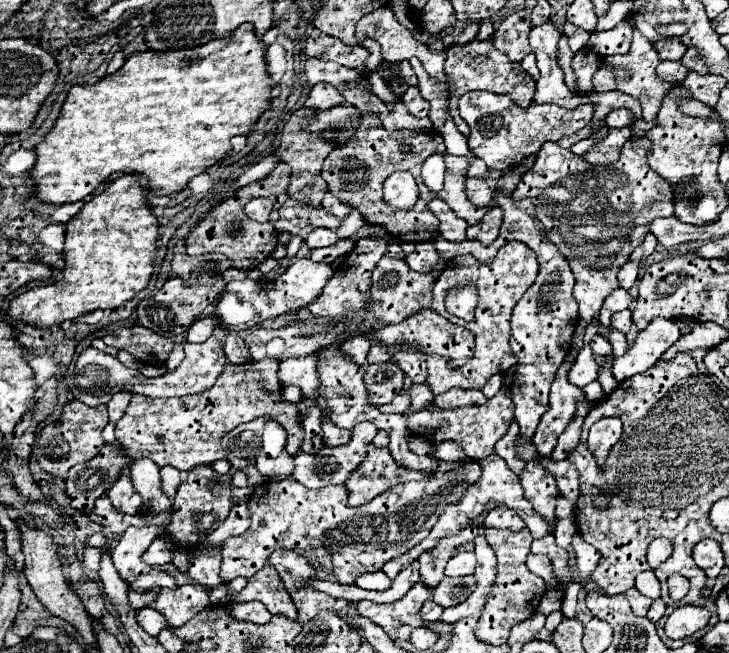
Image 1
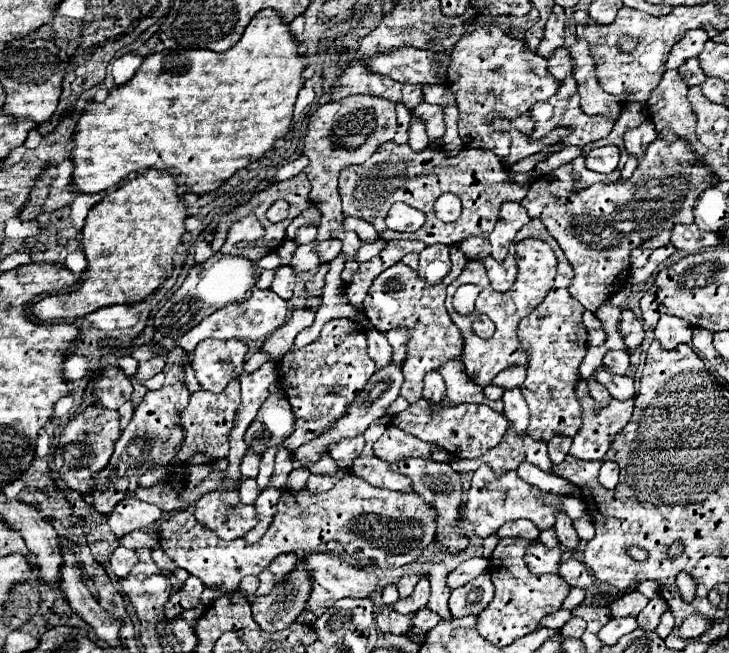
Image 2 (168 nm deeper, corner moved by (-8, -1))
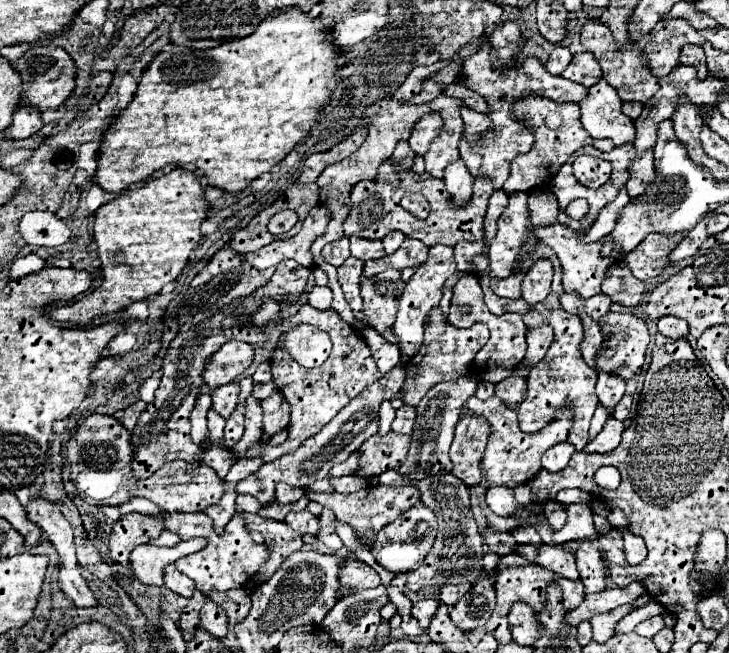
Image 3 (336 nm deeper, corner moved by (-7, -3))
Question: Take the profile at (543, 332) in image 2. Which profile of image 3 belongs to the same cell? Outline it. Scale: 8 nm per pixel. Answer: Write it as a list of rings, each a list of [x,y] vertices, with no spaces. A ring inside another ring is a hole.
[[[541,240],[538,241],[535,248],[531,253],[522,257],[520,273],[513,273],[505,279],[491,279],[491,286],[495,295],[517,299],[517,297],[521,297],[521,291],[519,291],[521,279],[523,279],[523,275],[529,270],[529,267],[533,265],[535,259],[549,259],[553,261],[553,267],[555,267],[555,277],[553,277],[551,293],[547,295],[545,301],[533,305],[527,311],[527,315],[523,315],[523,321],[525,321],[525,325],[529,329],[535,329],[535,327],[541,327],[541,325],[547,323],[547,325],[551,325],[555,337],[553,337],[551,347],[547,349],[543,361],[529,371],[529,377],[527,377],[527,397],[525,397],[523,405],[517,409],[519,425],[521,425],[521,431],[525,431],[525,433],[537,433],[539,429],[543,429],[545,425],[549,425],[555,419],[557,411],[569,409],[569,411],[573,411],[573,419],[571,419],[573,425],[571,425],[571,433],[569,433],[567,441],[571,445],[575,445],[577,451],[581,451],[587,445],[587,441],[589,441],[589,421],[591,421],[591,417],[595,413],[595,407],[599,403],[599,399],[595,395],[597,371],[591,369],[583,361],[583,357],[581,357],[583,325],[579,321],[579,315],[571,315],[571,313],[563,311],[563,307],[561,307],[561,295],[565,291],[563,291],[563,285],[561,285],[559,257]]]

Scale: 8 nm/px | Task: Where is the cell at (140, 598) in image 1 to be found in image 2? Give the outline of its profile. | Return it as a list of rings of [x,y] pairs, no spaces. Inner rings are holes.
[[[188,577],[188,589],[182,587],[174,595],[170,595],[170,603],[166,603],[166,617],[176,619],[186,609],[194,609],[200,603],[200,595],[204,591],[204,585],[196,577]]]

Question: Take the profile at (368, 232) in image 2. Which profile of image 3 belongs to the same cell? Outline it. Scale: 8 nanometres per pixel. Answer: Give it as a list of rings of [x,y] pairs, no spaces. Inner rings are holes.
[[[349,237],[349,241],[351,241],[351,255],[361,261],[385,255],[381,241],[367,241],[365,237]]]

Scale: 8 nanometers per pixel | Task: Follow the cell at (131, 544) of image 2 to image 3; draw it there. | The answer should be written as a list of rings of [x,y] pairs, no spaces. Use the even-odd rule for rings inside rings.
[[[165,531],[165,533],[161,533],[157,539],[153,539],[151,543],[157,545],[157,547],[173,547],[173,545],[179,543],[179,535],[175,535],[175,533],[171,533],[171,531]]]

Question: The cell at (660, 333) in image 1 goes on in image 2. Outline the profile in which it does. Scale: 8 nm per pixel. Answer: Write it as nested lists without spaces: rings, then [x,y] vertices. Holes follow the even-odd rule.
[[[662,315],[656,329],[654,329],[654,337],[662,343],[664,349],[674,349],[680,343],[690,343],[692,327],[680,317]]]

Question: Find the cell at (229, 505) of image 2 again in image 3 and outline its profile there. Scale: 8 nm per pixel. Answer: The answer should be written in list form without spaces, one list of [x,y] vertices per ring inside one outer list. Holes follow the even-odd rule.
[[[239,513],[247,525],[249,531],[259,531],[265,537],[265,543],[271,547],[271,559],[261,567],[257,575],[253,577],[255,583],[263,583],[271,577],[287,559],[287,555],[299,551],[303,547],[299,531],[289,529],[283,521],[265,519],[257,513]]]

